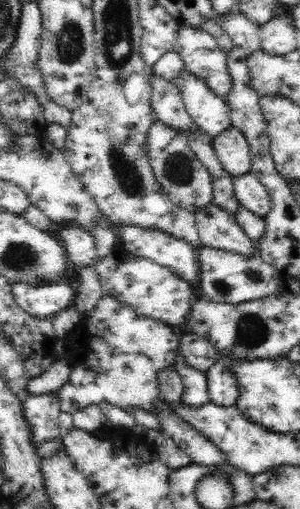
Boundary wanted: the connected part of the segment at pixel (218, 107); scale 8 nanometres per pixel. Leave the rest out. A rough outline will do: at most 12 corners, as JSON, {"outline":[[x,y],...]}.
{"outline":[[183,69],[174,82],[203,133],[232,125],[225,98]]}

